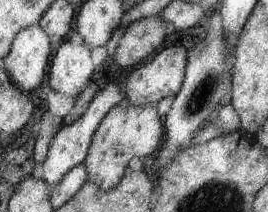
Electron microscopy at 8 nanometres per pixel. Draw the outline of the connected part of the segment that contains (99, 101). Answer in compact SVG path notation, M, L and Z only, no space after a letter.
M115 81L105 83L105 87L97 92L95 99L89 104L88 110L74 121L72 124L63 125L51 140L47 157L43 161L43 180L53 187L57 185L75 166L84 163L91 149L92 138L95 137L96 130L100 123L109 113L109 110L117 104L125 102L125 89L123 83L117 84Z

